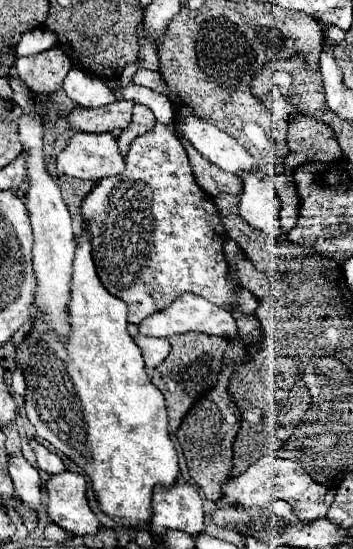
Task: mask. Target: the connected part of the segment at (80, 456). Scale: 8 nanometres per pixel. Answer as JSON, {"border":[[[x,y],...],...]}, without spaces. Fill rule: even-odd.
{"border":[[[84,221],[80,237],[76,239],[74,273],[68,301],[70,335],[66,341],[58,341],[46,333],[46,323],[38,321],[32,333],[28,333],[16,349],[16,369],[20,369],[26,377],[24,407],[38,437],[54,445],[60,453],[72,459],[84,471],[84,475],[92,479],[92,489],[100,509],[114,517],[118,525],[146,529],[152,517],[152,489],[158,483],[172,485],[176,481],[178,455],[168,435],[164,395],[152,385],[150,375],[146,373],[142,351],[126,329],[126,315],[126,303],[110,295],[96,273],[90,227]]]}

